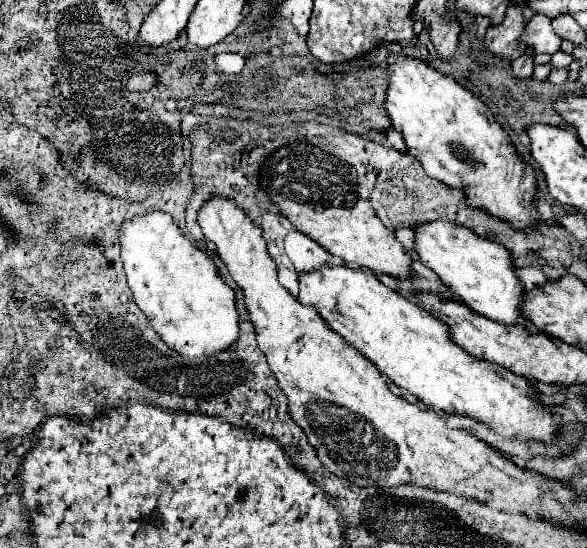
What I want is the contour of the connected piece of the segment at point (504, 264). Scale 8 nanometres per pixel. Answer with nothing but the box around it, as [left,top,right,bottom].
[413,221,523,325]

